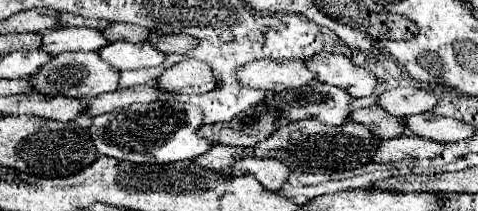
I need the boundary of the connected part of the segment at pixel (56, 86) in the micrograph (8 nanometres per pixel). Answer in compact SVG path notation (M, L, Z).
M77 51L77 53L59 53L45 67L41 67L31 79L33 89L45 95L65 95L77 99L93 99L101 93L115 91L119 87L121 71L113 69L113 65L101 61L97 51Z

